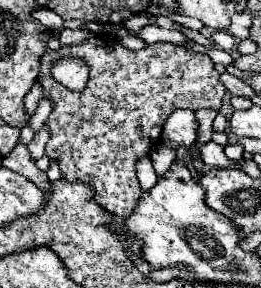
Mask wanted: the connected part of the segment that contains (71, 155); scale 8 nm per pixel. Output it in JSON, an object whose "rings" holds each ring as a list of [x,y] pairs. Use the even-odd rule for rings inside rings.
{"rings":[[[95,34],[81,44],[47,50],[37,82],[43,86],[43,98],[53,100],[53,110],[45,122],[49,128],[47,156],[57,160],[65,180],[91,186],[93,202],[119,218],[127,218],[135,210],[141,192],[135,164],[159,144],[167,114],[177,108],[219,110],[225,94],[209,54],[185,50],[169,42],[147,44],[135,52],[127,50],[113,34]],[[65,56],[83,58],[91,68],[89,84],[79,94],[53,82],[49,72],[51,64]]]}

